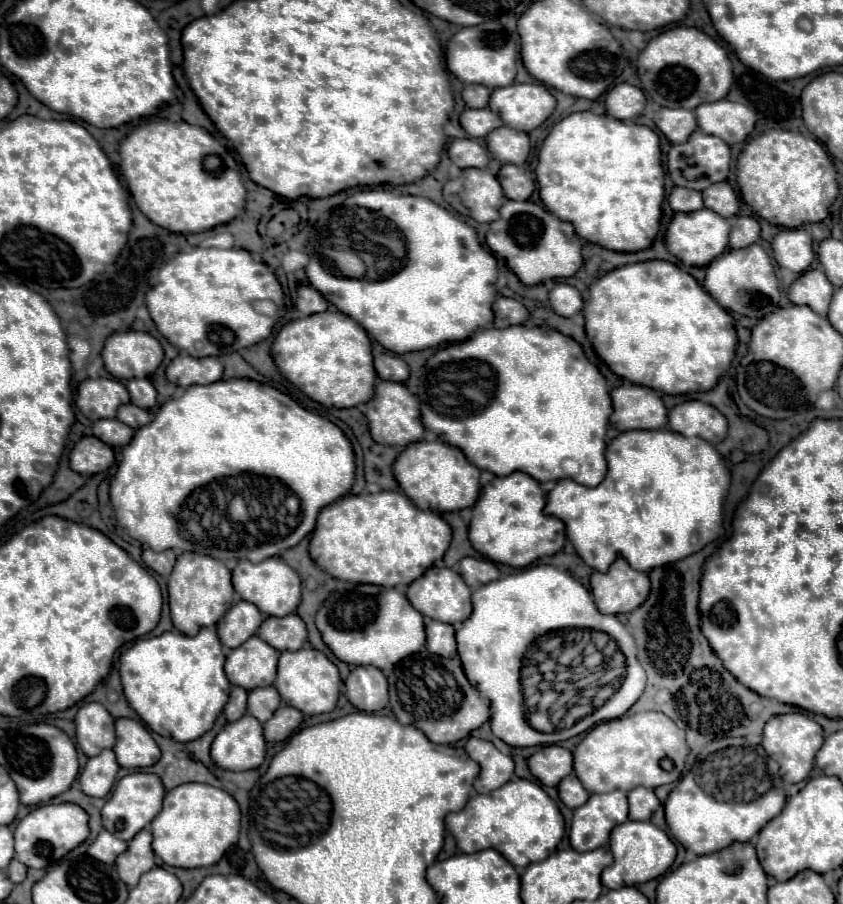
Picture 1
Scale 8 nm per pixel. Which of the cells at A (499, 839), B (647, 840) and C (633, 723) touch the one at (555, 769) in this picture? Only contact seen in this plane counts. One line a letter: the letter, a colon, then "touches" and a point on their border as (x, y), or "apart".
A: touches (538, 782)
B: apart
C: touches (572, 760)

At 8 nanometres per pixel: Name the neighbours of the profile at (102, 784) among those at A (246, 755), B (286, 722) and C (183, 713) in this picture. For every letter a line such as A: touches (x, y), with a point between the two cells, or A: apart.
A: apart
B: apart
C: apart

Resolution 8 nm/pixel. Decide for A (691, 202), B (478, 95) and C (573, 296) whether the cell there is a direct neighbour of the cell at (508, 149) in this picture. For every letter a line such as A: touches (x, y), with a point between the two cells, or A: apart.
A: apart
B: apart
C: apart

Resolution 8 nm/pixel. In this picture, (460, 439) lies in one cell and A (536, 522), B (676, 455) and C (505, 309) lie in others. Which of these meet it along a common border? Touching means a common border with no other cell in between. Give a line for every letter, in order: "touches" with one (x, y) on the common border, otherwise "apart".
A: touches (521, 472)
B: touches (590, 486)
C: touches (509, 326)

